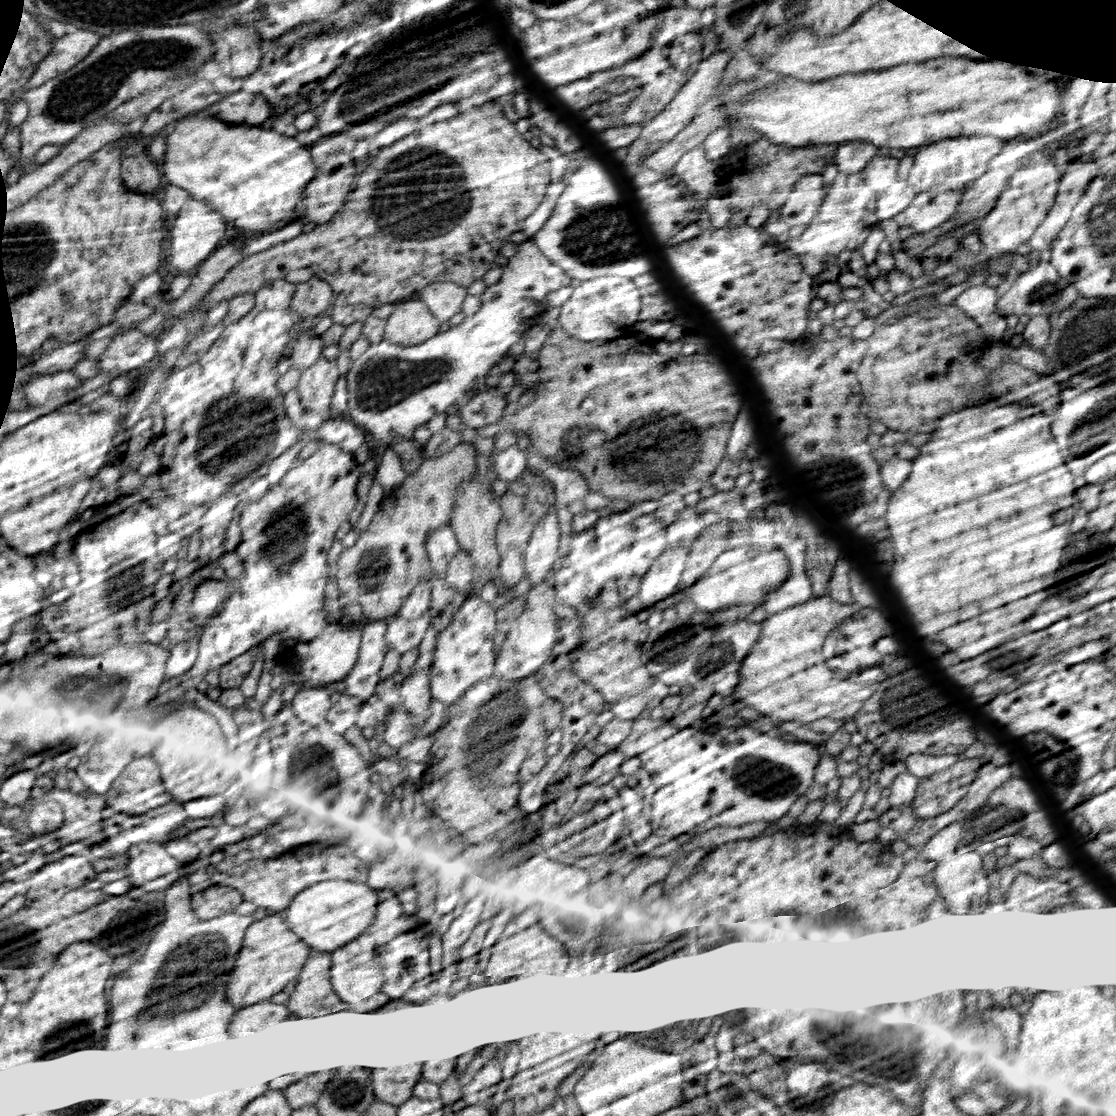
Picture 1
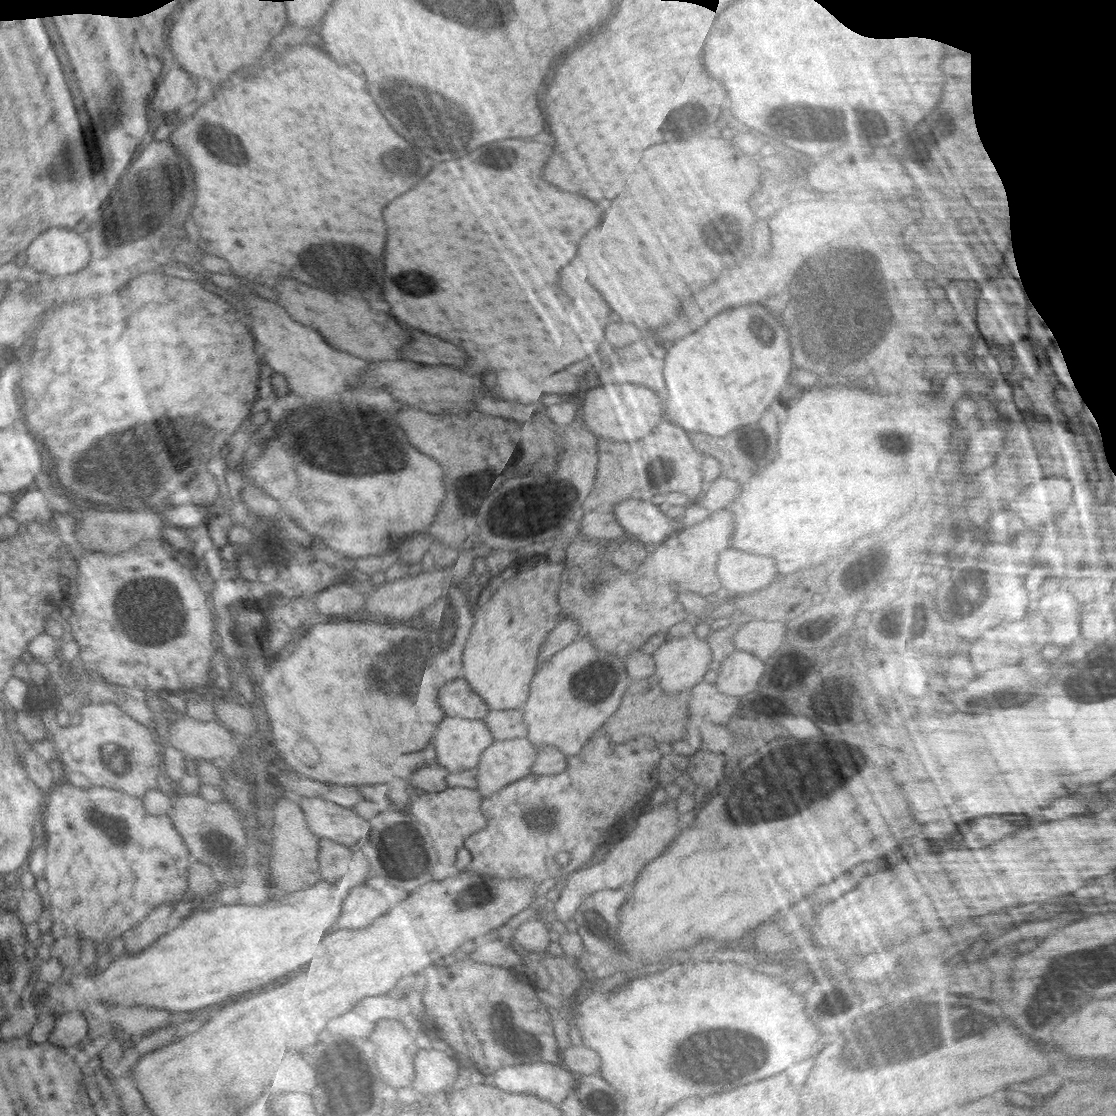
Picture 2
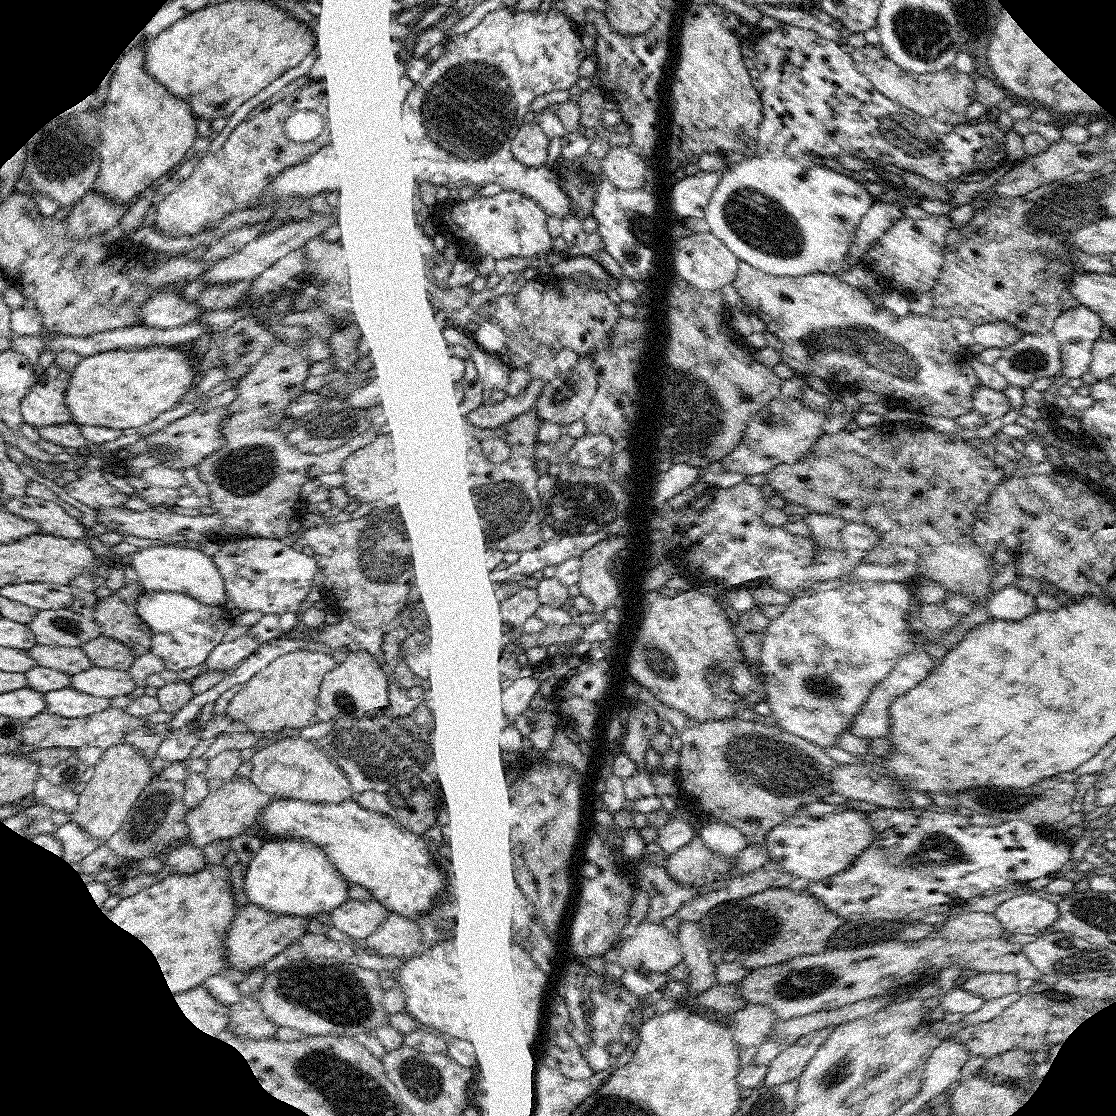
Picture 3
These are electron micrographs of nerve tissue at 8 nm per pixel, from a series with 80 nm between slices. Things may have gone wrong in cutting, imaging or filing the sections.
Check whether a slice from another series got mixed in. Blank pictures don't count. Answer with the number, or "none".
2

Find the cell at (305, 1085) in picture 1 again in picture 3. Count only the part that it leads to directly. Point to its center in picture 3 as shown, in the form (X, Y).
(15, 611)

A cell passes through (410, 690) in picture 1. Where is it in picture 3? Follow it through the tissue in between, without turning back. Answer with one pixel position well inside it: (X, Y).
(492, 417)

